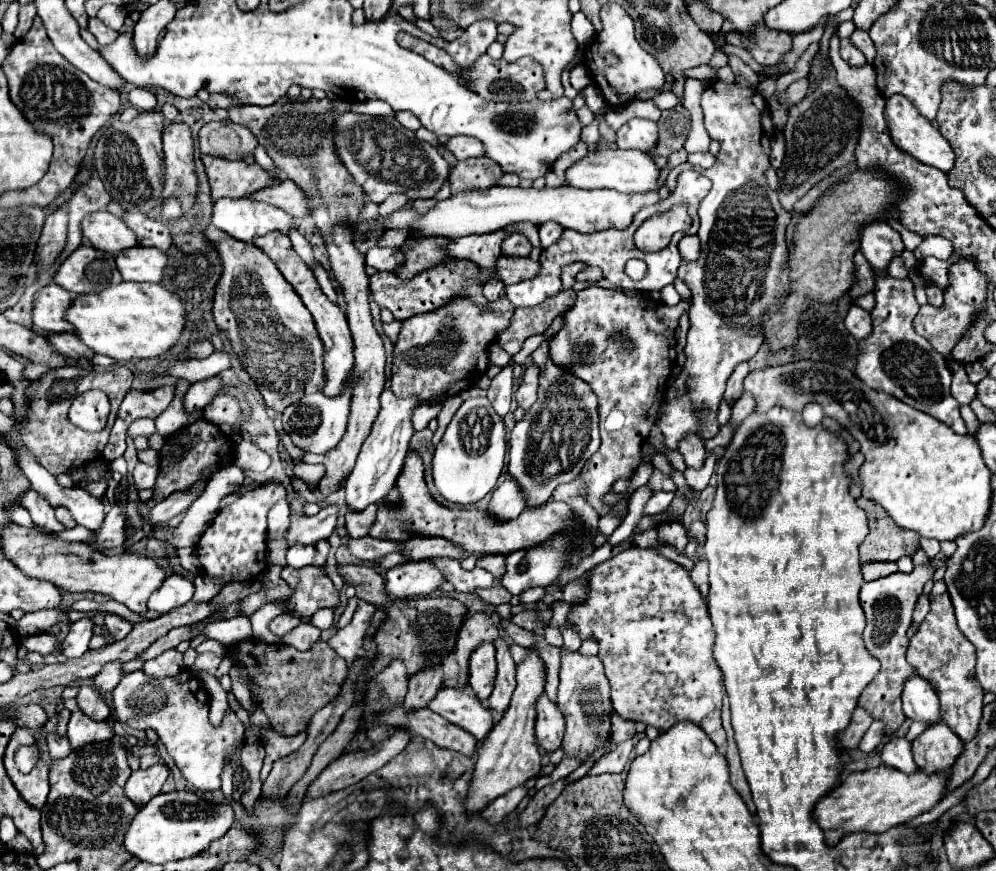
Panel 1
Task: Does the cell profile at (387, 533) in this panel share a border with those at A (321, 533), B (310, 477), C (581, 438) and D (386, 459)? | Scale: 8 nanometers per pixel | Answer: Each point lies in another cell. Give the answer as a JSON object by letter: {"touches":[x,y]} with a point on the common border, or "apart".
{"A":"apart","B":"apart","C":{"touches":[539,506]},"D":{"touches":[402,468]}}

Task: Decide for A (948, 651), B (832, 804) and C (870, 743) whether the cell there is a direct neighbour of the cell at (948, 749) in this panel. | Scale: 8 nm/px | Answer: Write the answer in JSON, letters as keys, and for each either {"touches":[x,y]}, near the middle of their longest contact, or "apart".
{"A":{"touches":[952,731]},"B":{"touches":[932,774]},"C":"apart"}

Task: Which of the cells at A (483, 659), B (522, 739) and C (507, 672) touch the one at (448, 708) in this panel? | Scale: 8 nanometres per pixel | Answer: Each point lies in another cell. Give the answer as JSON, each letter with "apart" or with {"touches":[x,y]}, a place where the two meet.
{"A":{"touches":[475,696]},"B":{"touches":[492,729]},"C":{"touches":[491,709]}}

